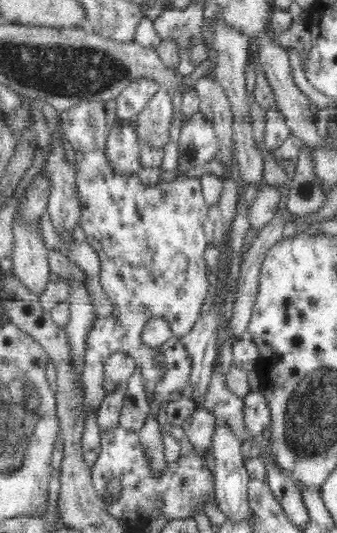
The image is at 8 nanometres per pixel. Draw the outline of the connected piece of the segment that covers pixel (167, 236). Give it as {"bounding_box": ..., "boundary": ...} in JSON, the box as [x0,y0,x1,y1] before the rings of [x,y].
{"bounding_box":[59,100,210,409],"boundary":[[[116,100],[80,101],[80,105],[59,112],[61,129],[75,151],[78,200],[80,201],[79,225],[86,235],[85,242],[91,245],[100,260],[99,278],[104,292],[111,299],[112,313],[108,317],[96,316],[86,336],[86,355],[84,355],[82,381],[86,388],[86,405],[97,409],[108,393],[102,388],[105,374],[103,365],[108,356],[123,353],[136,362],[145,381],[156,383],[161,378],[161,365],[155,361],[158,350],[142,343],[142,330],[152,318],[163,317],[170,324],[173,335],[179,339],[187,334],[195,321],[201,316],[202,305],[208,295],[210,281],[206,276],[204,259],[206,233],[204,221],[209,206],[206,204],[200,178],[177,176],[172,181],[157,181],[152,185],[142,183],[136,174],[120,174],[112,168],[106,145],[108,133],[118,125]]]}

